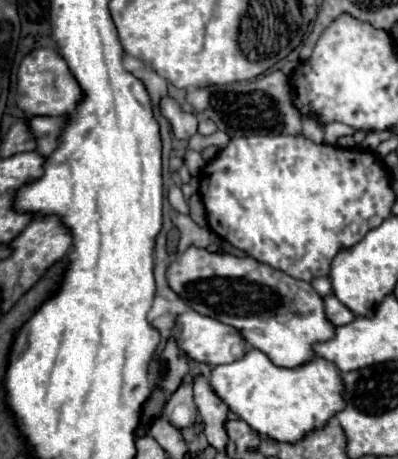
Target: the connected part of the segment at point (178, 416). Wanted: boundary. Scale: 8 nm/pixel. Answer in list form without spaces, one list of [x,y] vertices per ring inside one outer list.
[[[186,375],[184,383],[180,383],[180,387],[166,401],[162,417],[166,417],[174,427],[184,429],[184,427],[194,425],[196,415],[198,411],[192,399],[192,375]]]

